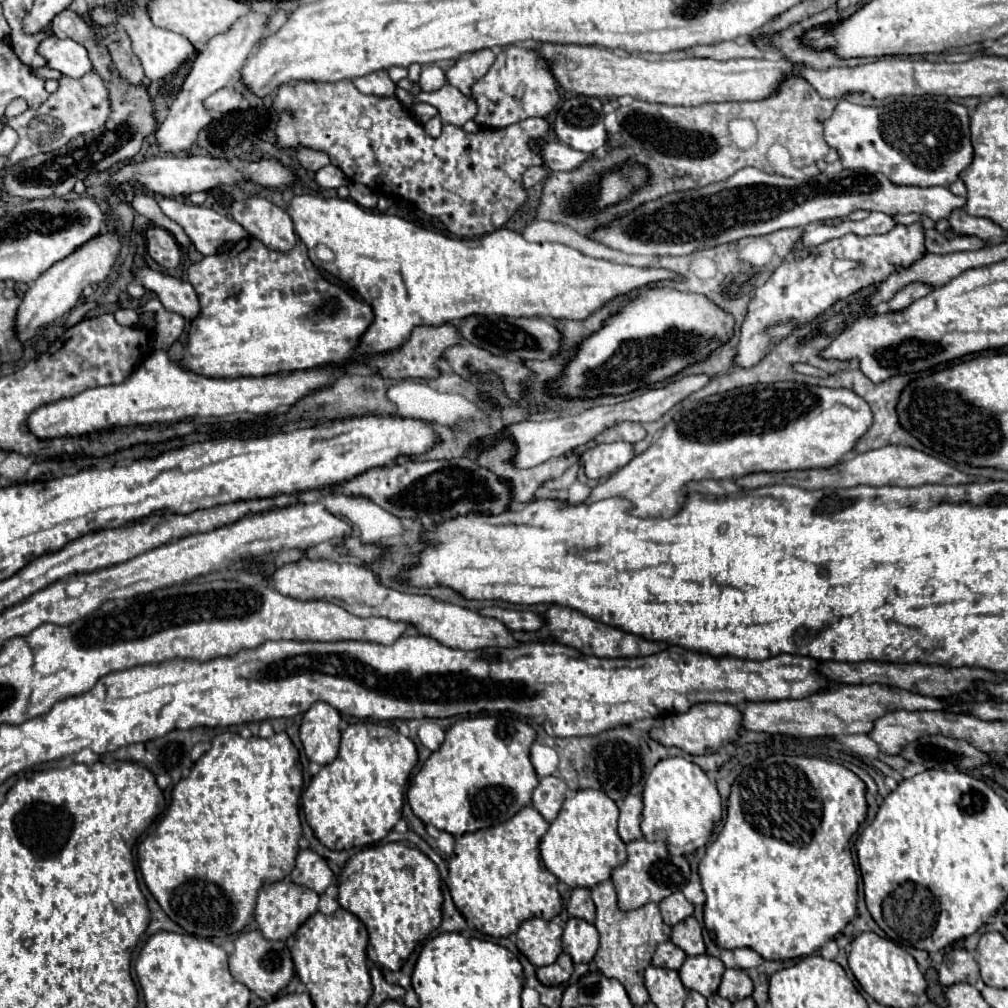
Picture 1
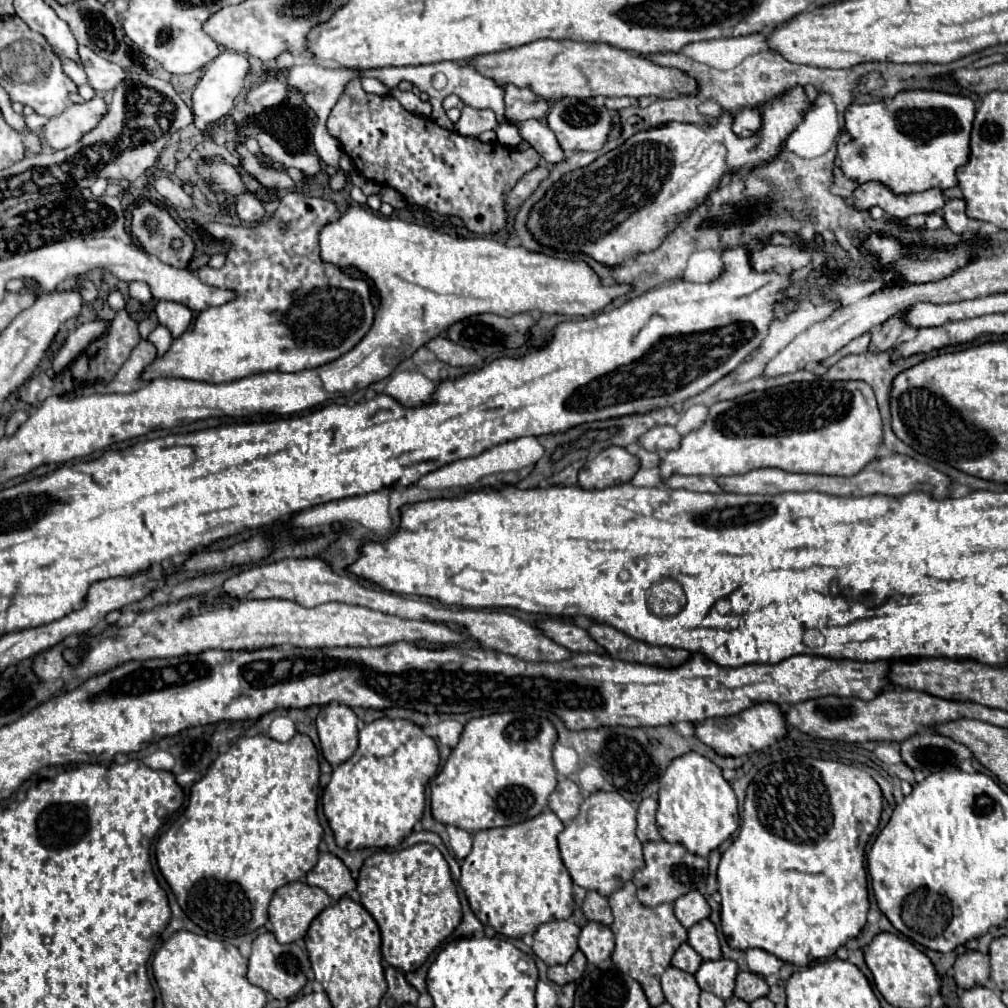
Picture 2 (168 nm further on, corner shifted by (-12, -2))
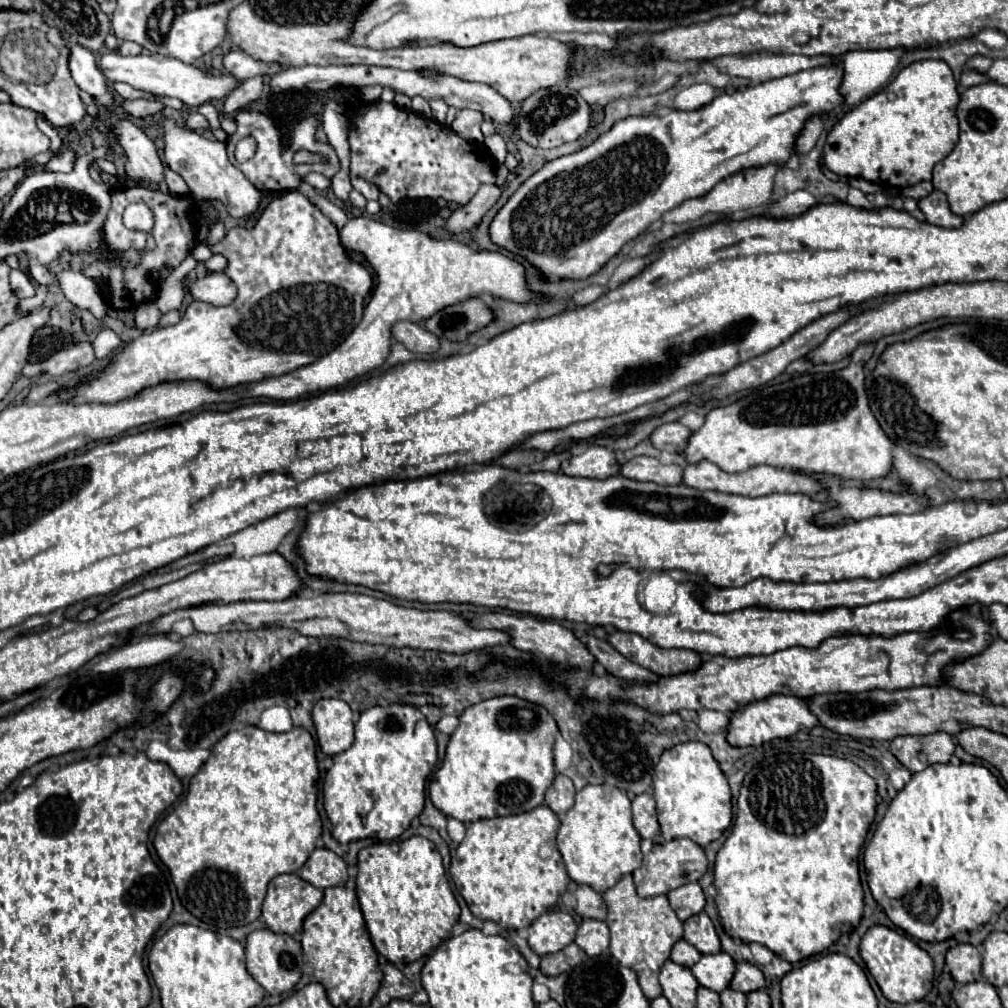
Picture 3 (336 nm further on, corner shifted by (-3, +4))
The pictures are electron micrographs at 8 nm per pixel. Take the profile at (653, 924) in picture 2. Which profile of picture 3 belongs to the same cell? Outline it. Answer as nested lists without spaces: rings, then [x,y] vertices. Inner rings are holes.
[[[623,875],[615,887],[607,889],[603,893],[603,899],[607,903],[607,919],[611,931],[611,955],[625,967],[633,969],[637,973],[639,985],[643,989],[643,995],[651,1001],[661,995],[659,985],[659,969],[669,959],[671,947],[683,937],[683,923],[677,919],[675,911],[671,909],[665,895],[657,895],[651,899],[643,899],[635,893],[633,877]]]

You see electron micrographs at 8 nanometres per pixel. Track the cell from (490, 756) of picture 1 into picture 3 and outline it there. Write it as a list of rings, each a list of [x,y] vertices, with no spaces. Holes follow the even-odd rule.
[[[493,697],[481,701],[459,717],[459,727],[447,743],[447,753],[429,783],[429,797],[433,805],[447,817],[455,817],[463,823],[473,823],[479,819],[501,817],[525,813],[543,803],[545,789],[553,783],[553,741],[557,733],[555,719],[547,713],[545,707],[533,705],[519,697]]]

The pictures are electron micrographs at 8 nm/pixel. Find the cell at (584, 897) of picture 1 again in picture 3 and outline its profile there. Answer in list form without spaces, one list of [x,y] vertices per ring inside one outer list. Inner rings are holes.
[[[579,885],[573,895],[577,899],[577,905],[575,905],[577,915],[589,917],[589,919],[605,919],[607,905],[597,891],[593,891],[589,885]]]

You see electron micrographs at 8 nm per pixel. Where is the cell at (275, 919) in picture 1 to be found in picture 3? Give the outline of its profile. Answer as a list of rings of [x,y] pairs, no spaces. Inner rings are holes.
[[[277,875],[269,883],[261,916],[273,933],[295,935],[303,919],[321,903],[323,891],[303,881],[299,875]]]

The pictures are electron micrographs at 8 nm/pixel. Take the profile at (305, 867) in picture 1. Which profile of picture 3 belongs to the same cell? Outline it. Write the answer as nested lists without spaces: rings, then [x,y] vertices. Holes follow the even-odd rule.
[[[315,849],[307,863],[299,871],[301,879],[309,881],[317,889],[327,889],[327,887],[337,887],[345,885],[349,875],[347,875],[347,865],[345,861],[335,855],[329,849]]]

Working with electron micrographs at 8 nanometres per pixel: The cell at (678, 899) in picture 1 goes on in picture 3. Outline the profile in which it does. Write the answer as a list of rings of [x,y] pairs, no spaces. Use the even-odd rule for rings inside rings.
[[[687,883],[683,887],[677,887],[667,895],[667,899],[681,921],[697,915],[705,907],[705,897],[699,883]]]

